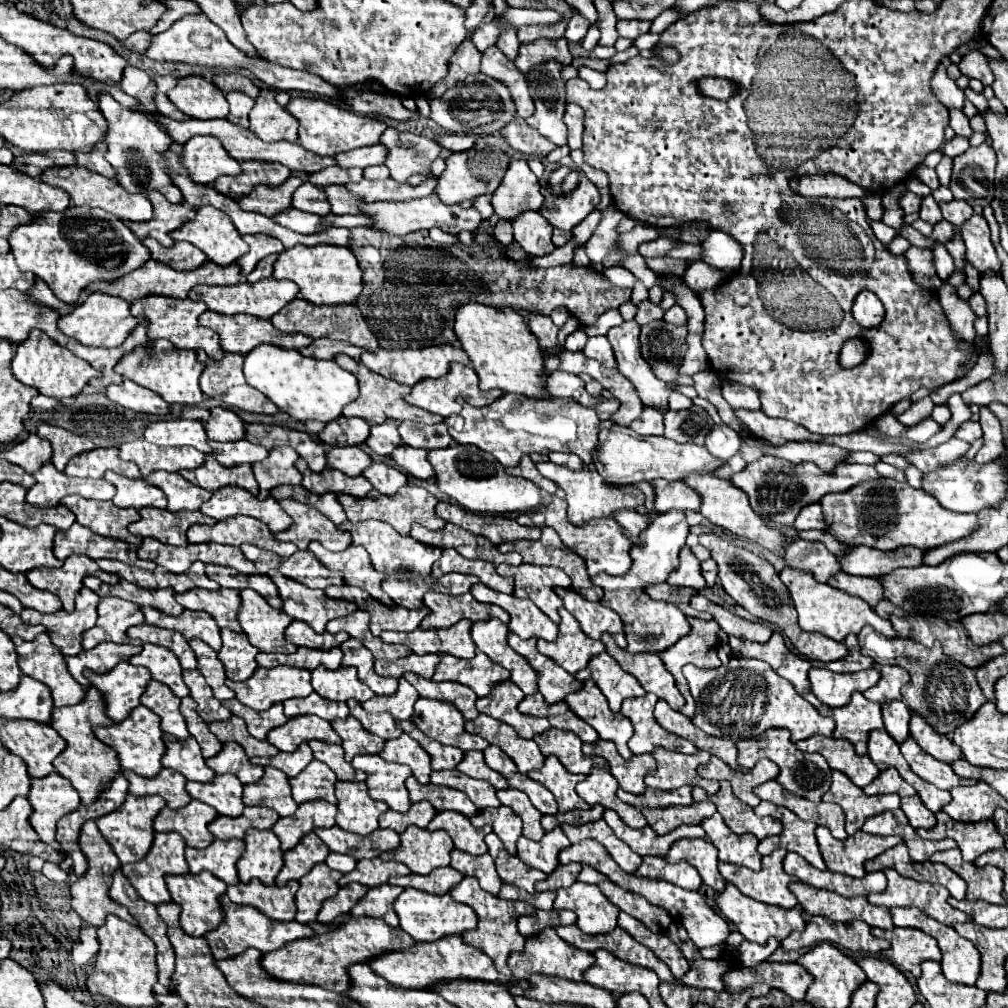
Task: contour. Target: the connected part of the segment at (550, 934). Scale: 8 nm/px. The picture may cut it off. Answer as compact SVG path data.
M546 927L542 933L528 937L524 951L510 953L510 957L508 957L508 967L512 969L512 975L516 979L526 979L526 975L532 975L532 973L544 973L544 975L566 977L566 979L572 979L572 981L582 981L582 973L592 963L594 963L592 953L578 951L576 947L570 947L570 943L562 943L562 939L558 939L554 927Z

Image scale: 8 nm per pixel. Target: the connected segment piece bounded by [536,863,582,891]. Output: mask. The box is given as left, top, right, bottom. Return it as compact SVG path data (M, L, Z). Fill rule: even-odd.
M568 863L568 865L558 865L554 873L550 873L548 879L536 883L536 891L558 891L562 887L570 887L580 873L582 865L580 863Z

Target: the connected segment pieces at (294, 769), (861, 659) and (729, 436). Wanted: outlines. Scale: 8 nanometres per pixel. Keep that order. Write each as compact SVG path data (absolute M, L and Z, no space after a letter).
M302 743L296 751L292 753L278 753L276 757L252 757L250 761L254 765L260 765L260 767L266 767L266 765L272 765L280 771L284 771L288 777L294 777L298 775L300 771L306 769L306 765L312 761L312 751L308 747L308 743Z
M848 653L844 659L840 661L834 661L834 663L828 663L826 667L830 671L842 671L842 673L848 673L848 671L860 671L860 669L866 669L870 667L874 661L862 653Z
M722 423L722 425L714 425L712 427L712 431L706 435L706 443L704 445L714 457L718 457L722 461L728 461L740 449L742 439L732 427Z

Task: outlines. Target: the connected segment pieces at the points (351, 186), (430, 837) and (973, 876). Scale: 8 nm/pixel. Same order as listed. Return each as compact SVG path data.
M430 175L426 181L420 185L410 185L410 183L398 183L394 179L382 179L382 181L368 181L362 179L360 183L348 183L348 191L362 197L364 201L408 201L408 199L418 199L432 195L436 189L438 177Z
M410 825L400 837L400 847L382 853L382 859L400 861L418 875L428 875L432 869L450 863L450 851L454 845L446 831L430 831Z
M958 849L938 851L930 859L936 863L944 863L968 883L966 899L970 901L982 899L986 903L996 903L996 905L1006 903L1006 899L1002 897L1002 871L998 867L992 865L978 867L974 863L966 863Z

